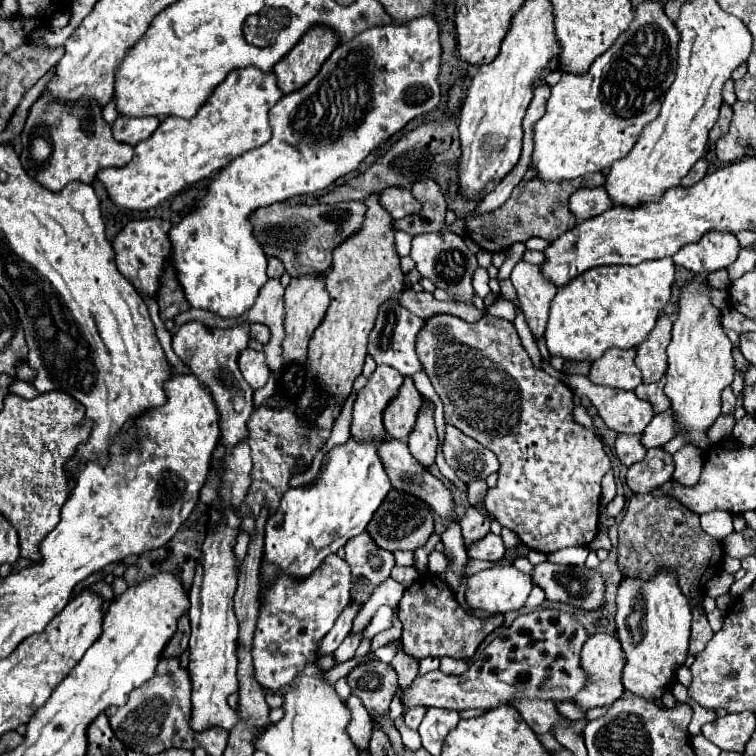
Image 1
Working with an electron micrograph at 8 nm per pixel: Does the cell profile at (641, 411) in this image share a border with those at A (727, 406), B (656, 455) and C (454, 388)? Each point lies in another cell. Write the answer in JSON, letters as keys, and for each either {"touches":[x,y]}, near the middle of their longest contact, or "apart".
{"A":"apart","B":"apart","C":{"touches":[569,388]}}

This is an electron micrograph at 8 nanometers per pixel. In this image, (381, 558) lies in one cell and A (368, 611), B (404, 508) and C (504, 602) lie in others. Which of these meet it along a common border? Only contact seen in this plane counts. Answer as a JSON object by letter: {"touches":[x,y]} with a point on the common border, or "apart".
{"A":{"touches":[374,589]},"B":{"touches":[376,543]},"C":"apart"}

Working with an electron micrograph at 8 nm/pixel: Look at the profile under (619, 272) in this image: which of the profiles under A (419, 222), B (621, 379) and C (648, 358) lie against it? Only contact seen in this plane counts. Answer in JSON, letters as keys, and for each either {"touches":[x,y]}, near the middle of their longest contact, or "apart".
{"A":"apart","B":{"touches":[610,349]},"C":{"touches":[650,331]}}

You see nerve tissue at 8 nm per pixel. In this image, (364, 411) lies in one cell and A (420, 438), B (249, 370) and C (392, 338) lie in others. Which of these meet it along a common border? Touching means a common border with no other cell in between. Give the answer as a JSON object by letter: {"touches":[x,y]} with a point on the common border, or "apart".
{"A":"apart","B":"apart","C":{"touches":[392,368]}}

